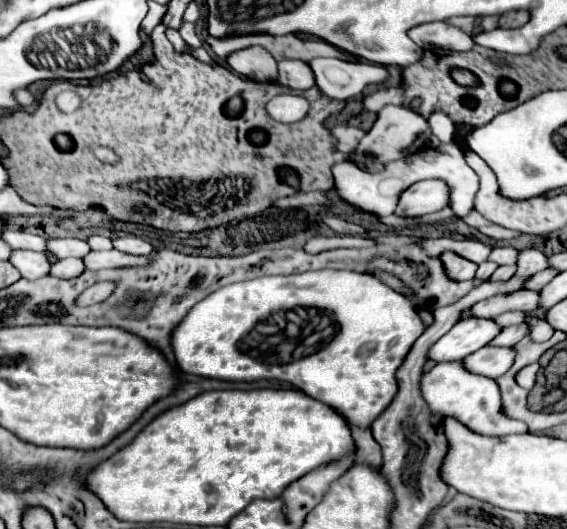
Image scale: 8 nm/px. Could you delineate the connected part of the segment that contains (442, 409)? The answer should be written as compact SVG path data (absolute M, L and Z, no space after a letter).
M447 361L437 363L431 371L423 375L423 397L433 413L439 413L443 417L457 417L463 425L467 425L471 431L491 437L503 437L503 435L517 435L527 433L527 425L523 421L507 419L501 413L501 397L499 397L499 385L495 379L487 379L485 375L475 375L463 367L463 361Z

